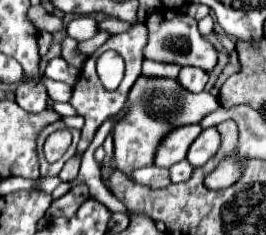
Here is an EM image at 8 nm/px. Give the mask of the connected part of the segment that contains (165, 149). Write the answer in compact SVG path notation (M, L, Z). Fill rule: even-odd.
M200 124L180 126L180 130L172 130L170 136L162 138L162 146L158 146L158 154L154 154L154 164L160 168L170 168L176 162L186 158L186 150L190 148L190 142L202 132Z

